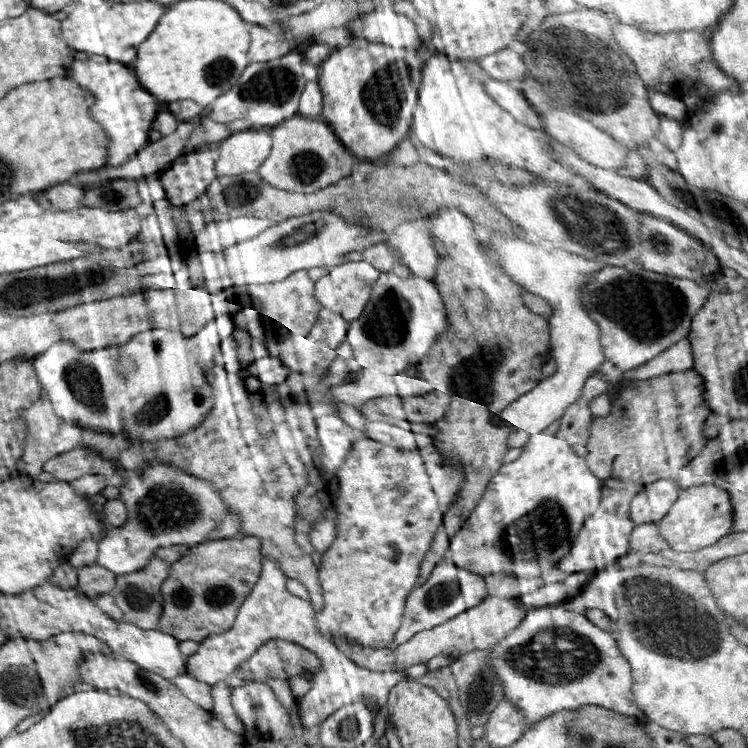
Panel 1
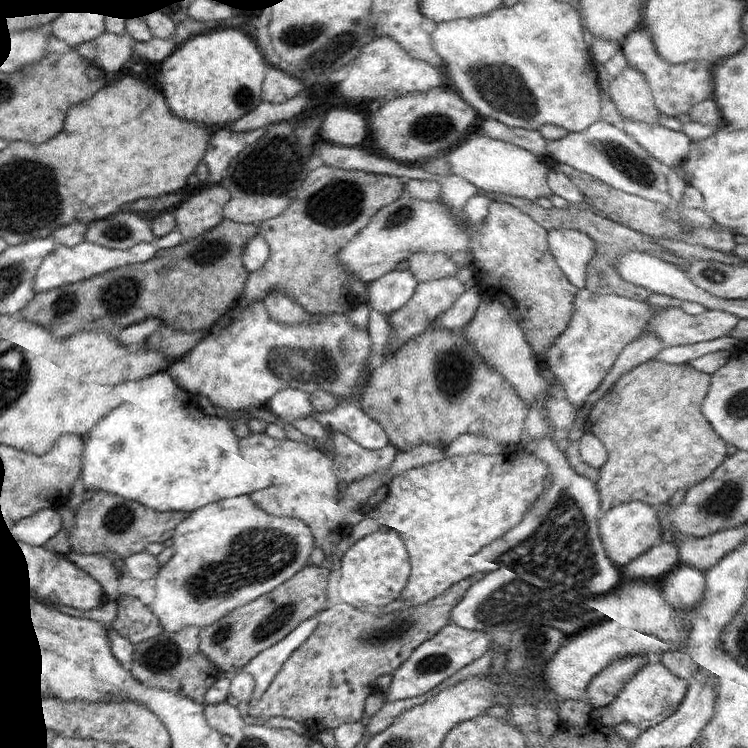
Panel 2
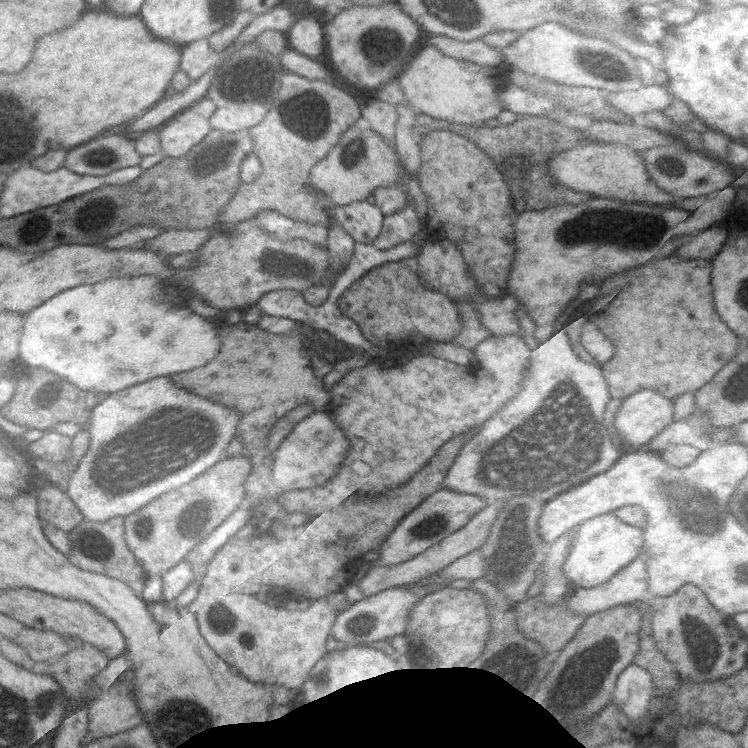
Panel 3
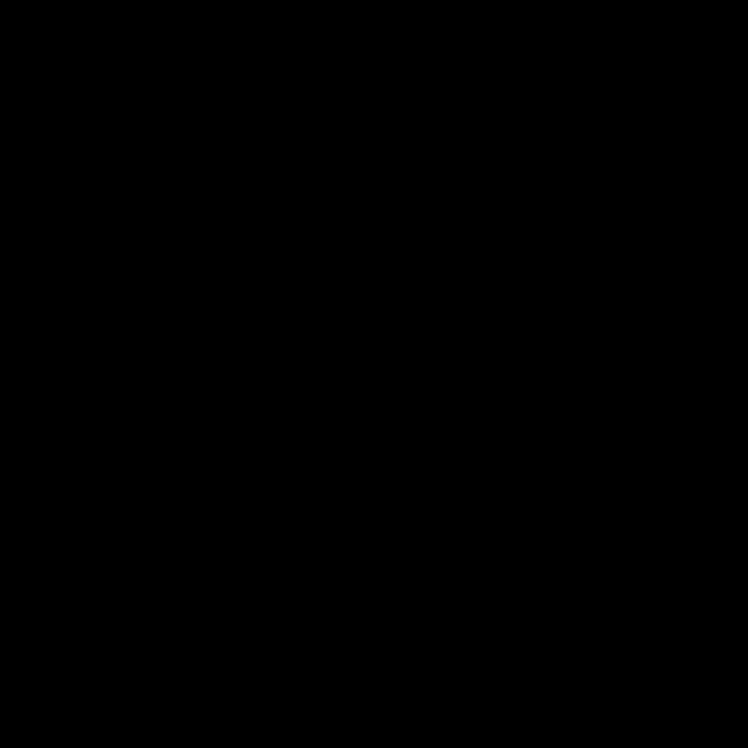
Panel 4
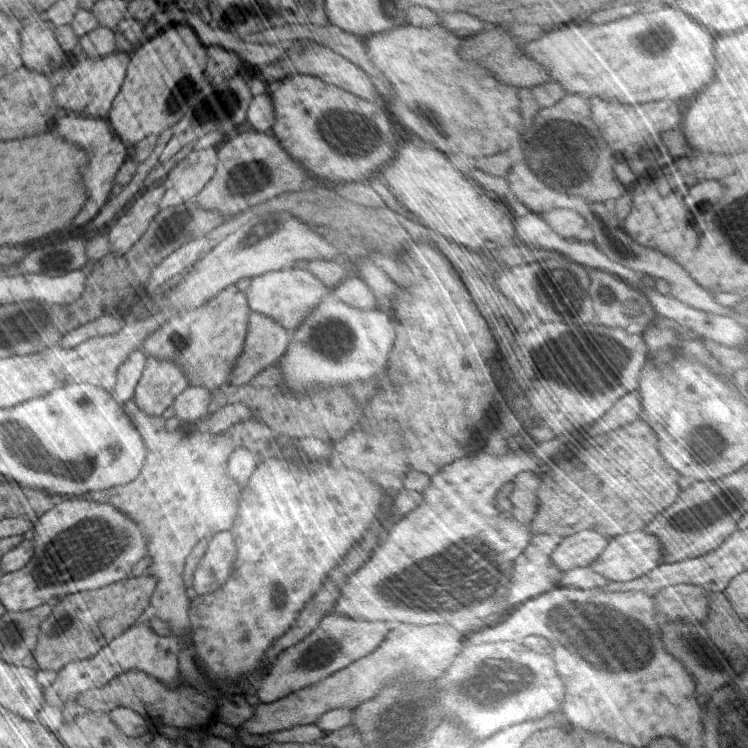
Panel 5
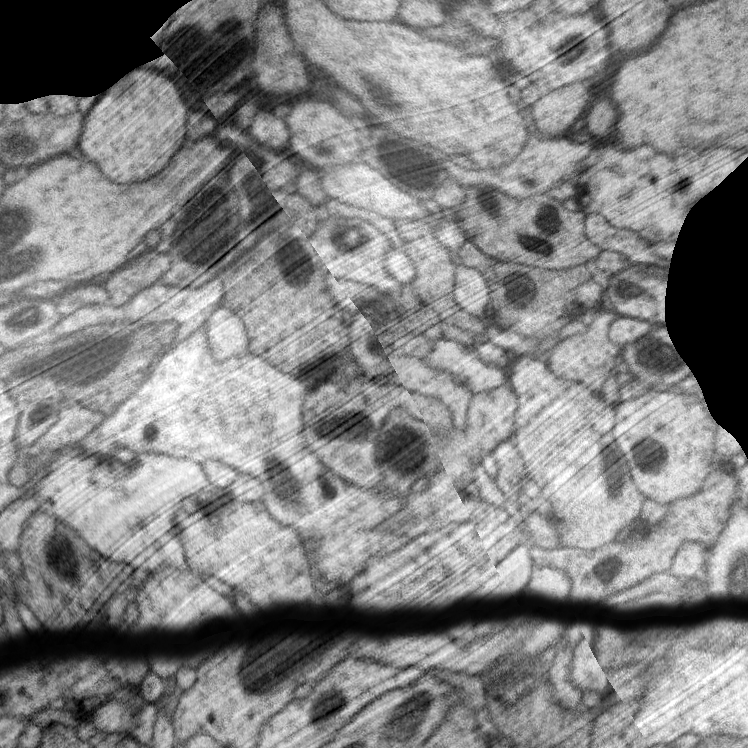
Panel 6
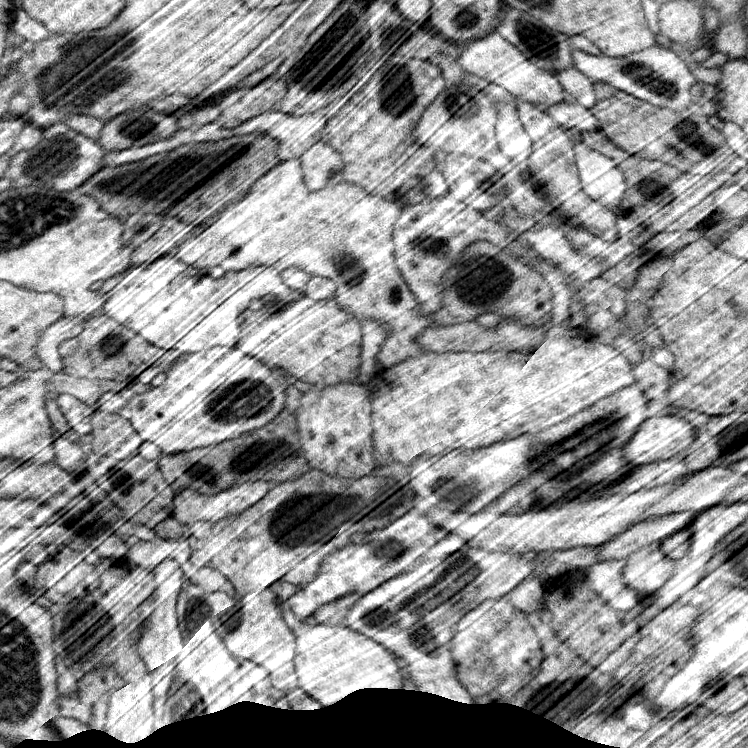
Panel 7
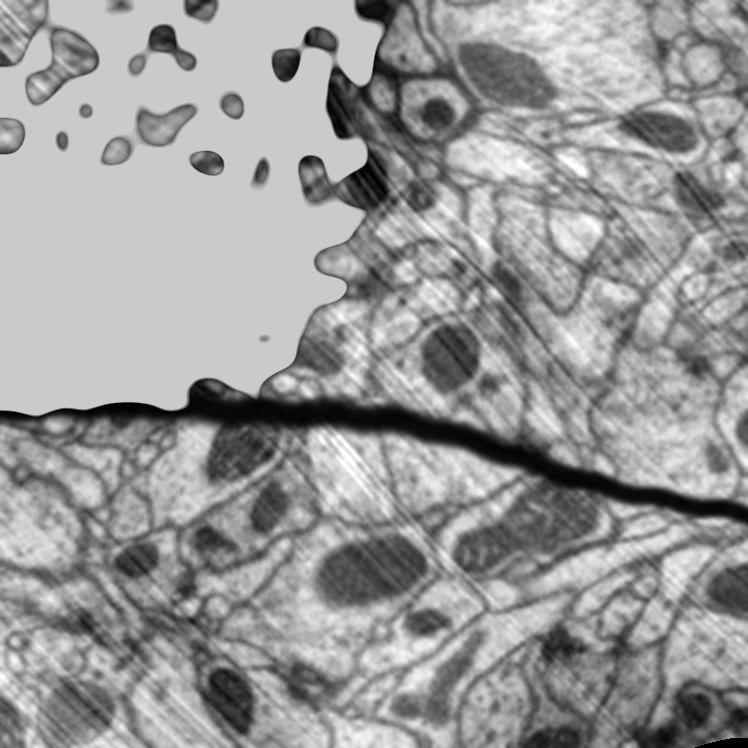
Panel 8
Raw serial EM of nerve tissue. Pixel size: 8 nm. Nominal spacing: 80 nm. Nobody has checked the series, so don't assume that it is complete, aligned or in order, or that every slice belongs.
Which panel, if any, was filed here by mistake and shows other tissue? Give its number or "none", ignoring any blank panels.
none

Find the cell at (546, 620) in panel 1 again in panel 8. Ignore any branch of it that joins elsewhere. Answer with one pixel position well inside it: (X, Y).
(622, 612)

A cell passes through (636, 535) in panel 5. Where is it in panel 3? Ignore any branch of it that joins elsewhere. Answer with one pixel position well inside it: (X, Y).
(695, 433)

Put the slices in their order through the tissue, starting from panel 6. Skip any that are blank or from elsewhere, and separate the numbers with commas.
6, 7, 8, 2, 3, 5, 1

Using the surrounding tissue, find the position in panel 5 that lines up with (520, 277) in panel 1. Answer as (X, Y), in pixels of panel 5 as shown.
(488, 341)

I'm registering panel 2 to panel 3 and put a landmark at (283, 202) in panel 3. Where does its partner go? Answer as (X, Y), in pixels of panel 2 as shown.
(291, 292)

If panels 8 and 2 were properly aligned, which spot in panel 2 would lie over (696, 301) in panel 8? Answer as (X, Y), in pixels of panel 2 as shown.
(692, 317)

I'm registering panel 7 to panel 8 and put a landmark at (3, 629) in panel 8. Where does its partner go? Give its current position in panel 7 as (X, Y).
(10, 540)

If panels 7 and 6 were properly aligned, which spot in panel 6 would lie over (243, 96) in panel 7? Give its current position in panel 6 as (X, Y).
(130, 274)

